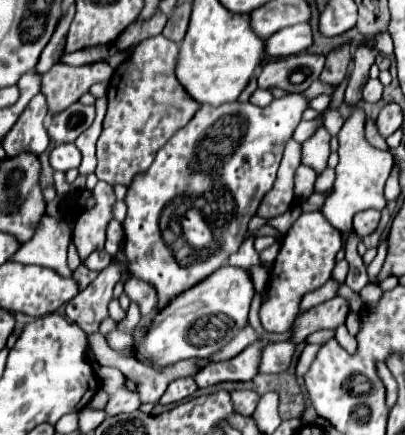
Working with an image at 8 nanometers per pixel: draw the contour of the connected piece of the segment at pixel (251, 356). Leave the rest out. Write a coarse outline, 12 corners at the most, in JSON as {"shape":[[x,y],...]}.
{"shape":[[256,341],[234,359],[210,363],[194,375],[198,387],[250,381],[258,373]]}

